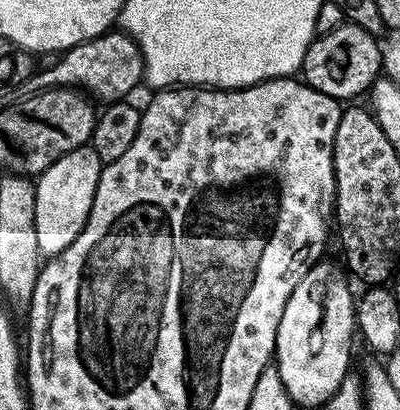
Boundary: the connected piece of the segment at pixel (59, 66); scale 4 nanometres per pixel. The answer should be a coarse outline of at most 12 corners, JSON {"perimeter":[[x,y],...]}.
{"perimeter":[[120,29],[60,52],[30,92],[71,87],[98,104],[130,98],[145,78]]}

